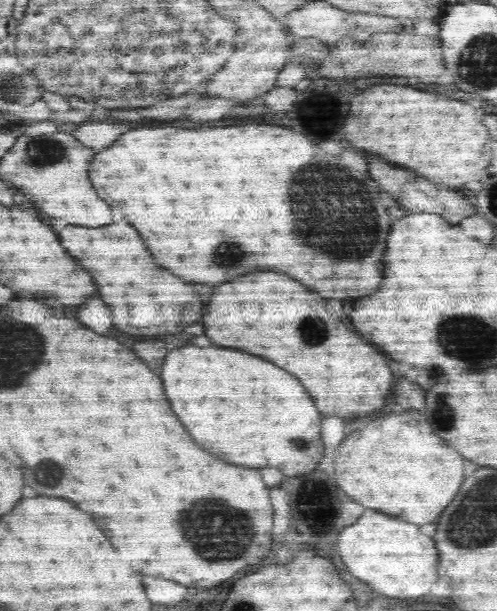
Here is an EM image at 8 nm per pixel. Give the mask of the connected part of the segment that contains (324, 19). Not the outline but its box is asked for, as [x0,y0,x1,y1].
[280,4,413,42]

